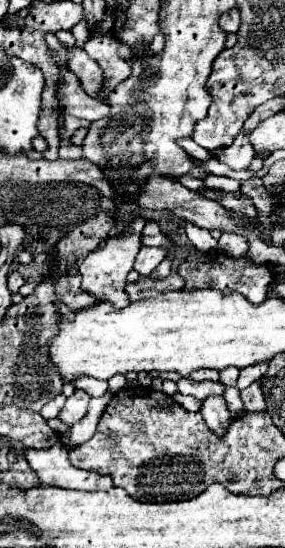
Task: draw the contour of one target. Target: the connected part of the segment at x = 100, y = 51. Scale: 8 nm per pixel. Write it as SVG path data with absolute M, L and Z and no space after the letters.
M116 35L94 36L84 44L84 50L104 71L104 87L106 91L114 89L114 85L122 83L130 75L130 63L118 55L120 39Z

